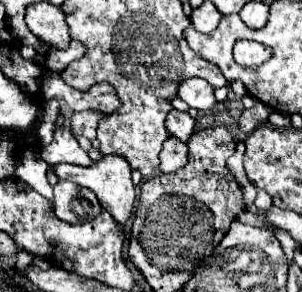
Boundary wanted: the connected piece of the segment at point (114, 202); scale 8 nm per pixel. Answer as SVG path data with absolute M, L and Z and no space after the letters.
M107 156L107 158L101 158L99 162L91 164L91 166L71 166L71 164L59 164L59 166L53 166L53 170L57 172L59 180L71 180L79 186L85 186L85 188L91 188L99 202L101 202L101 208L105 212L109 212L113 216L113 220L123 228L123 234L127 234L125 226L127 226L127 220L133 216L133 206L135 206L135 186L131 182L131 170L127 166L127 160L125 158L119 158L119 156Z

